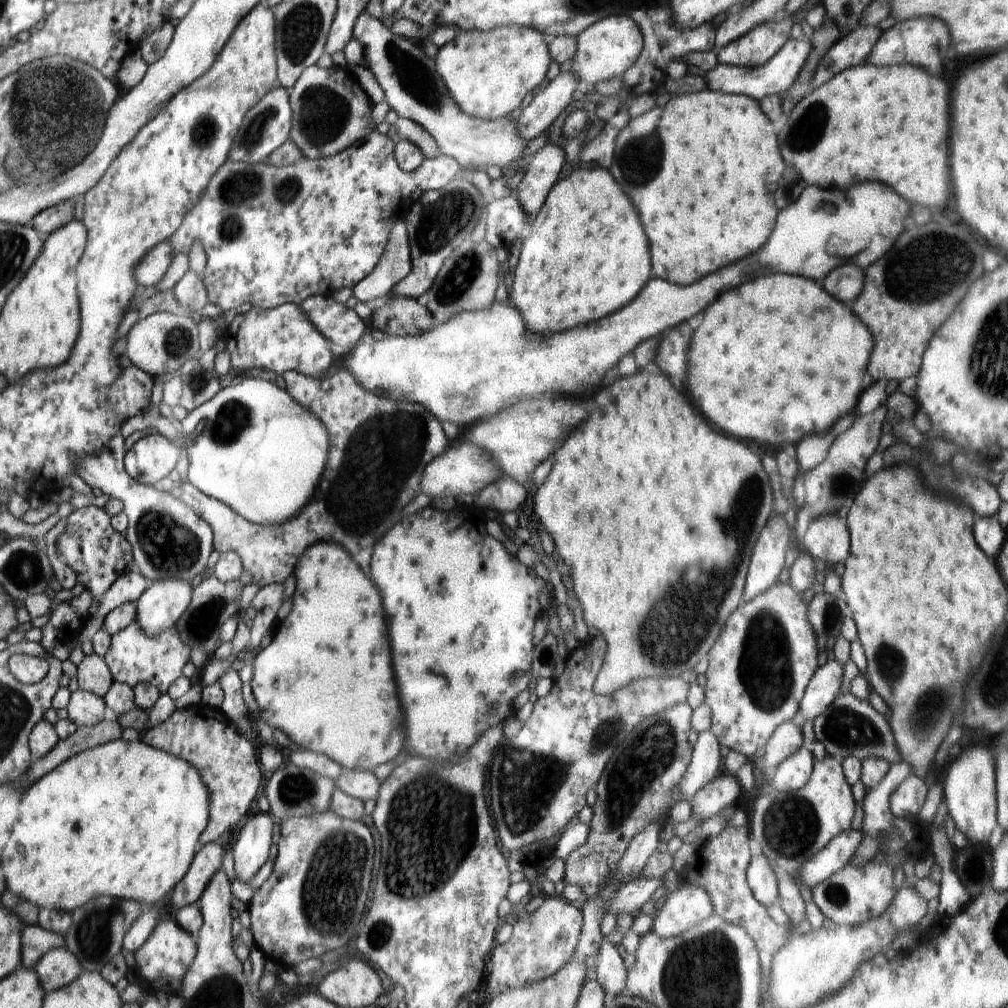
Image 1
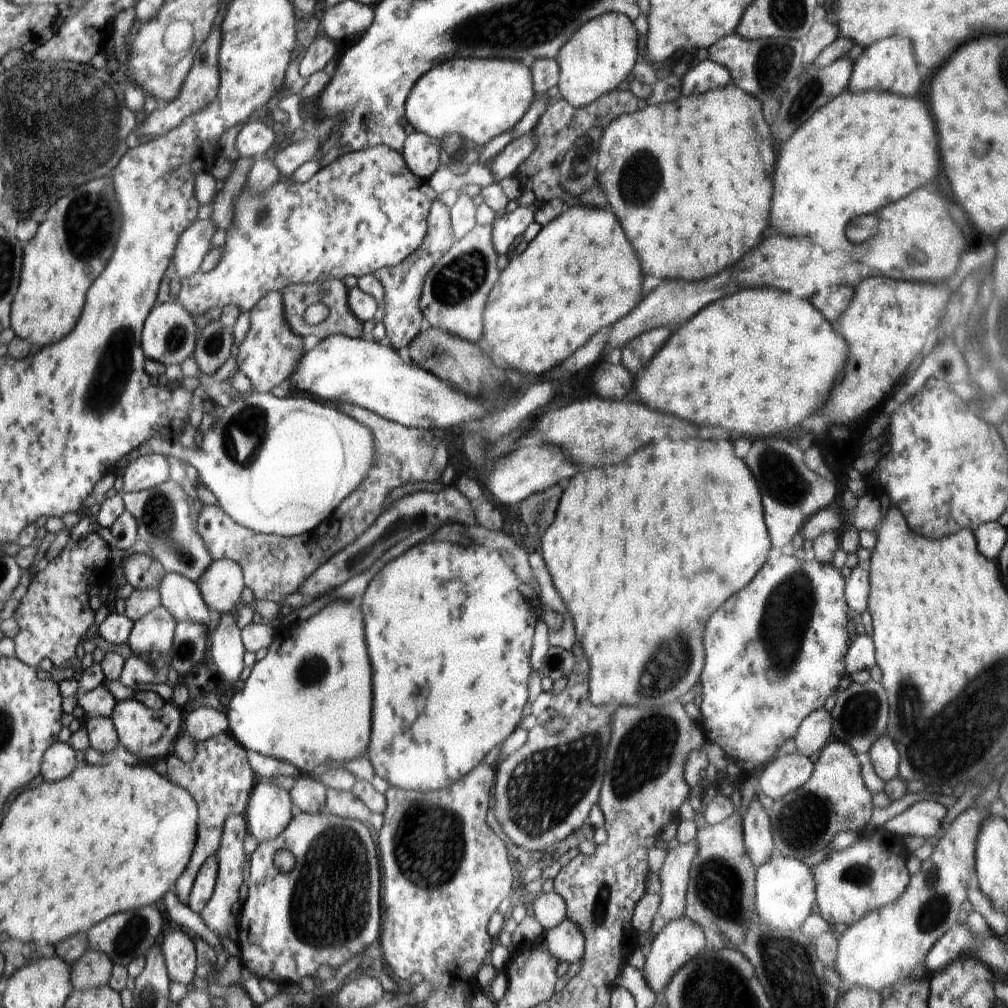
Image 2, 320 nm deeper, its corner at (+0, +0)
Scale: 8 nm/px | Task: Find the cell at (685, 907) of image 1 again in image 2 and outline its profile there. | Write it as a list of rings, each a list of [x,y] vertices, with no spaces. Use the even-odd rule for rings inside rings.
[[[685,914],[684,917],[670,921],[651,940],[648,952],[645,953],[645,964],[641,970],[646,984],[658,996],[665,992],[669,980],[693,958],[696,958],[707,947],[705,936],[700,925],[691,921]]]

